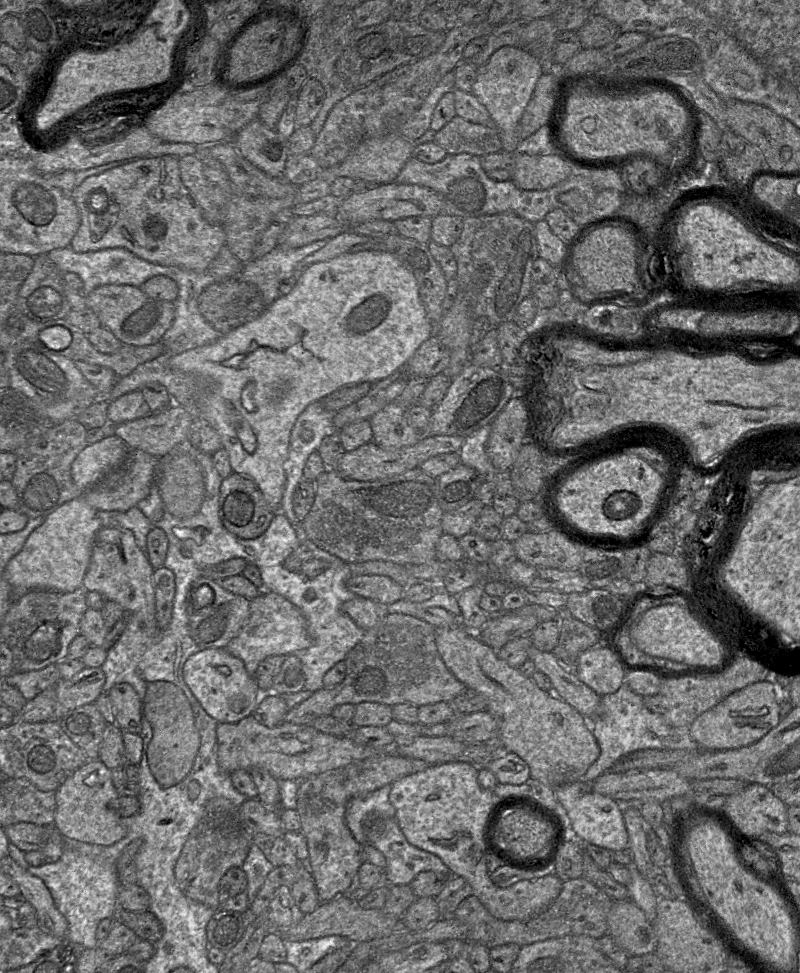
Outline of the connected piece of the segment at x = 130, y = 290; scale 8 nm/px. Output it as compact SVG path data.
M131 285L101 286L89 293L85 300L87 308L98 316L102 326L123 345L148 346L161 342L175 317L173 302L152 299L141 288Z

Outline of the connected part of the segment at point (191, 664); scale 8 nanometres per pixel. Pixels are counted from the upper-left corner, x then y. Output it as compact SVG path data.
M226 648L204 649L191 655L184 664L183 677L204 710L219 723L237 723L253 715L261 697L256 680L249 675L243 661L230 654Z

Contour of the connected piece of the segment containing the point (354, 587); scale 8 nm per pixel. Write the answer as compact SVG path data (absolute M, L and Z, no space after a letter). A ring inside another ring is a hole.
M353 575L347 581L349 591L386 605L393 604L405 596L405 588L383 575Z

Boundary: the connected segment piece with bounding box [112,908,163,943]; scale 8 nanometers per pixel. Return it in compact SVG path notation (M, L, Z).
M117 908L112 919L131 929L141 940L155 943L163 935L161 923L149 910L130 912Z

